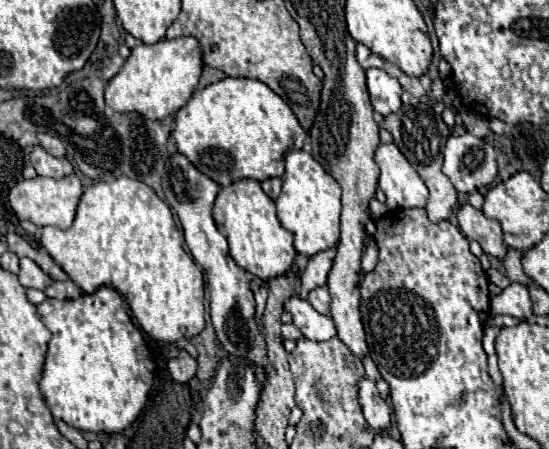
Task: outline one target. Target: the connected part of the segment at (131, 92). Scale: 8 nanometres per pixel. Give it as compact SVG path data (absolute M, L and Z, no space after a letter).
M176 38L176 40L160 40L152 46L138 44L122 70L106 84L104 100L106 104L120 112L136 112L150 120L162 120L168 114L180 110L192 96L200 72L202 72L202 52L196 38Z

